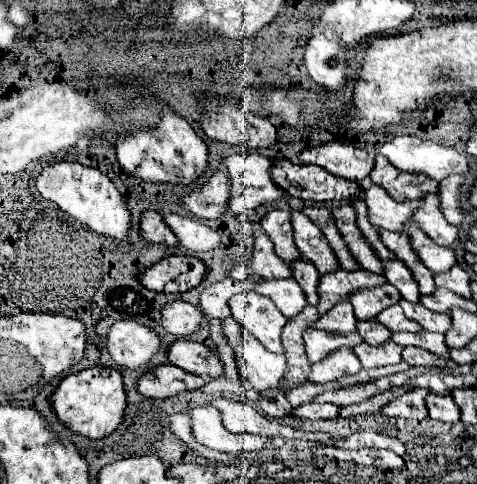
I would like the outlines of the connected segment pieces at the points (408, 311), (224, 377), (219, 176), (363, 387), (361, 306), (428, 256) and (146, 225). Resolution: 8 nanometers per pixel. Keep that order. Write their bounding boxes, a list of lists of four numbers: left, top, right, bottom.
[[399,300,451,334],[201,352,259,402],[179,172,229,218],[315,378,393,406],[349,284,401,320],[401,222,455,272],[141,210,177,246]]

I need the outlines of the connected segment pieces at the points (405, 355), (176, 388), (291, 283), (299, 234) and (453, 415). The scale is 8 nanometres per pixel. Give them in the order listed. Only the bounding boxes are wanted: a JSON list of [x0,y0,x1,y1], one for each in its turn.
[[401,346,449,368],[137,364,205,398],[255,280,307,318],[291,212,339,274],[425,394,459,422]]

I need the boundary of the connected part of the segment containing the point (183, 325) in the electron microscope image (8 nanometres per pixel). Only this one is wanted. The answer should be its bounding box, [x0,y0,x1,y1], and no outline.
[161,300,201,336]

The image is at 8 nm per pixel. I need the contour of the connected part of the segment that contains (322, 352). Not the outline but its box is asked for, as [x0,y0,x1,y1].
[303,328,361,362]

